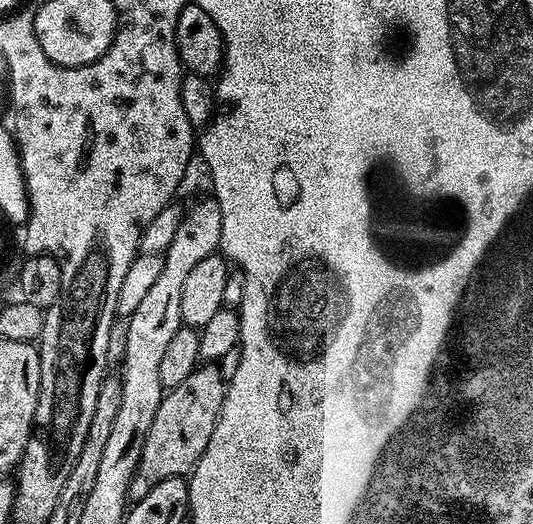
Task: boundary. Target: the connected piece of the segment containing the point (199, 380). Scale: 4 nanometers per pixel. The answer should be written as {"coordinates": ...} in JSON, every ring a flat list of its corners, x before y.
{"coordinates":[[204,363,196,368,178,387,167,390,160,401,158,411,154,411,154,421,142,447,140,462,132,482,128,487,128,497,133,502,141,501,162,479,171,477,187,478,198,463,222,411,226,382,219,374,216,363]]}

